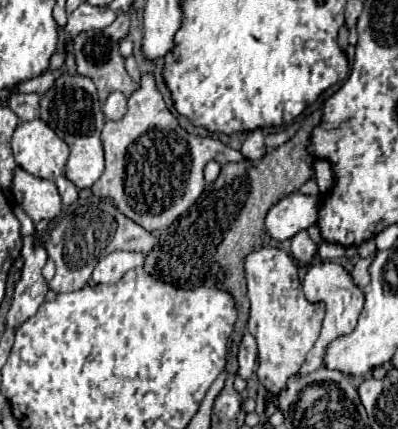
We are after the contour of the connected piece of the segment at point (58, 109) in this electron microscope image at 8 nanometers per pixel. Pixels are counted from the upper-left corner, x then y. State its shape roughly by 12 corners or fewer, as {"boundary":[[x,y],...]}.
{"boundary":[[61,75],[41,119],[69,143],[65,177],[91,187],[105,169],[105,123],[89,77]]}

